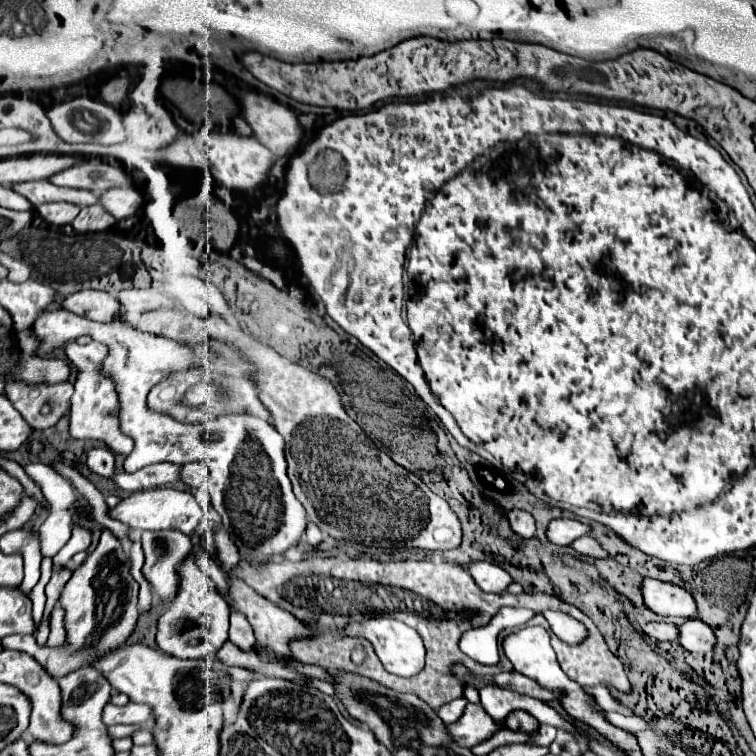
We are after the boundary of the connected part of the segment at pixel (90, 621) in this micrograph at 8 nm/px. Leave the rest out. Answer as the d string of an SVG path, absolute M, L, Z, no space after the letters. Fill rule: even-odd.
M110 531L102 533L98 547L78 569L74 569L58 601L66 611L66 647L40 647L33 635L14 634L1 639L3 648L30 653L54 679L60 679L62 675L88 665L98 655L122 645L130 637L138 619L138 583L130 575L130 561L122 543Z

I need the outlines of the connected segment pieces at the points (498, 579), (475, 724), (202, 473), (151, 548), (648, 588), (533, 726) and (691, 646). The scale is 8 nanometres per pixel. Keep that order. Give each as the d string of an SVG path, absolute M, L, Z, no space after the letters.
M478 561L478 563L470 563L468 571L472 575L472 579L476 581L476 585L486 591L486 593L502 593L508 591L510 583L514 583L514 579L498 565L488 563L488 561Z
M468 703L460 721L448 727L454 741L462 747L476 747L502 729L500 723L496 723L494 719L490 719L490 715L486 715L486 711L482 711L480 703Z
M186 463L184 469L182 469L182 481L188 485L188 487L198 487L202 483L202 479L206 477L206 467L202 463Z
M144 531L142 547L146 555L144 577L162 601L172 601L178 589L176 565L192 551L192 541L180 531Z
M644 579L642 595L646 607L656 611L658 615L674 615L674 617L696 617L698 605L690 591L674 583L662 583L658 579Z
M512 711L506 721L504 721L504 727L512 729L512 731L524 731L524 733L536 733L540 723L538 719L534 719L530 713L526 711Z
M692 619L684 625L680 625L680 639L678 643L688 651L712 651L716 647L716 635L710 625L706 625L700 619Z

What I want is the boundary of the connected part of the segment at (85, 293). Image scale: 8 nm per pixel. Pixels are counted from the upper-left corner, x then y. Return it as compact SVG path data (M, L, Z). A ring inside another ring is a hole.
M82 289L78 293L68 295L62 301L62 309L88 317L92 321L112 321L118 311L118 301L108 291L96 289Z

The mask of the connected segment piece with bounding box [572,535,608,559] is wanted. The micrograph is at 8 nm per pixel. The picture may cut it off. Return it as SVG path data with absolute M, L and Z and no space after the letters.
M586 535L586 537L578 539L578 541L574 541L572 549L578 551L578 553L582 553L582 555L588 555L588 557L604 557L604 559L608 557L606 551L602 551L600 543L592 535Z

